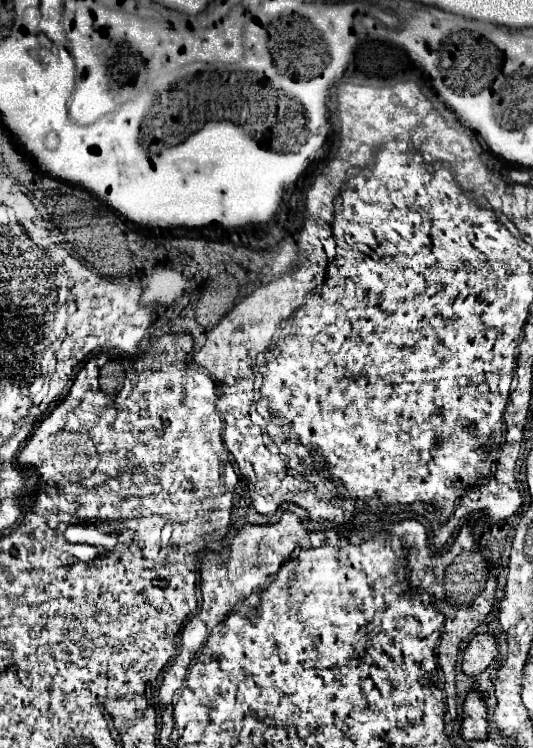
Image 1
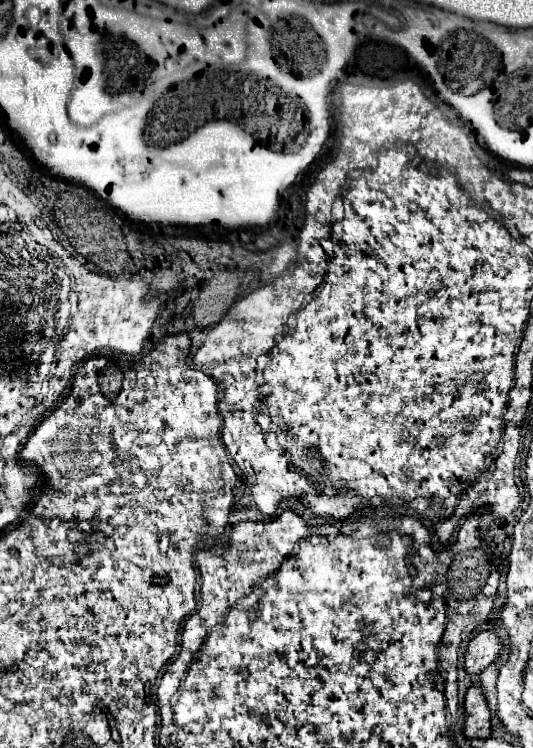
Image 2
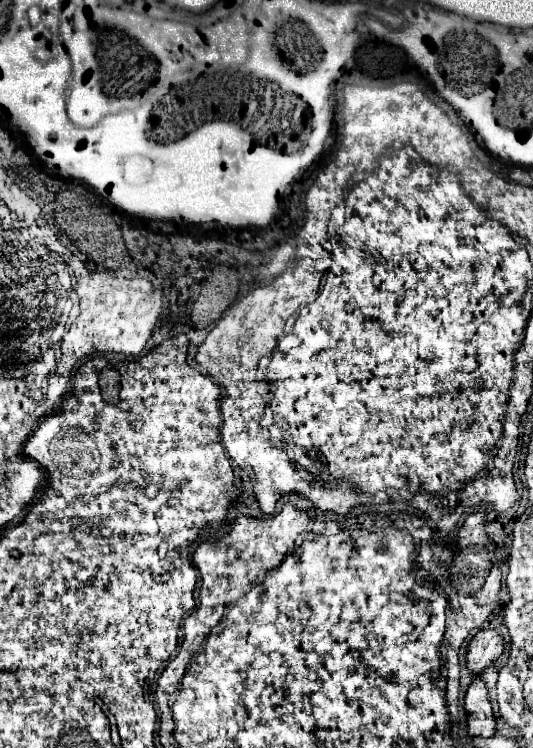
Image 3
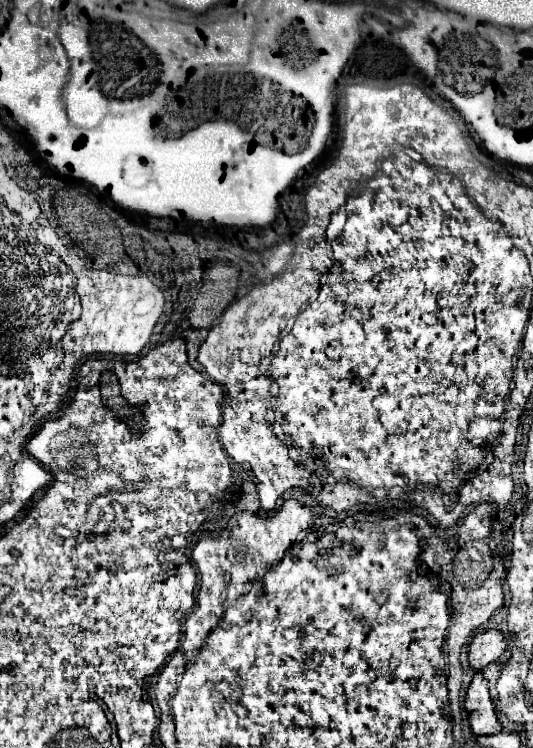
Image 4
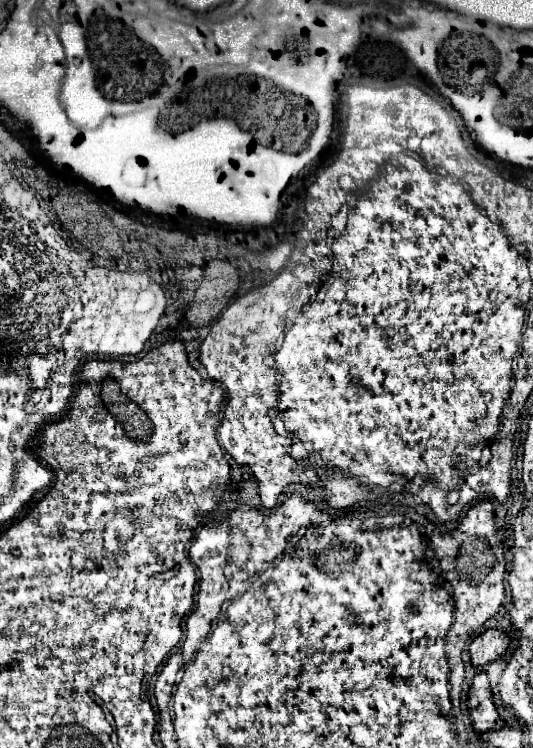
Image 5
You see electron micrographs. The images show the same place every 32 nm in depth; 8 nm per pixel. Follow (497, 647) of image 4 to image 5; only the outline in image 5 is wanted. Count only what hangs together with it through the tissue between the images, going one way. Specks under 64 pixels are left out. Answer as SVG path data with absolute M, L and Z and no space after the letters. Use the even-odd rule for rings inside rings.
M486 630L482 634L478 634L474 638L474 642L470 644L470 660L474 666L484 666L488 662L498 660L506 648L510 646L510 634L502 632L502 630Z

